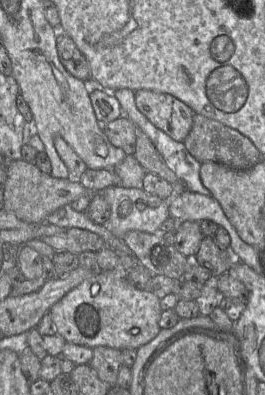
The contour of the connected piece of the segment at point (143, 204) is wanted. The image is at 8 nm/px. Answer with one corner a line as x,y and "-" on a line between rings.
111,186
100,192
110,206
110,218
105,226
116,237
129,231
157,233
169,215
169,200
137,188

